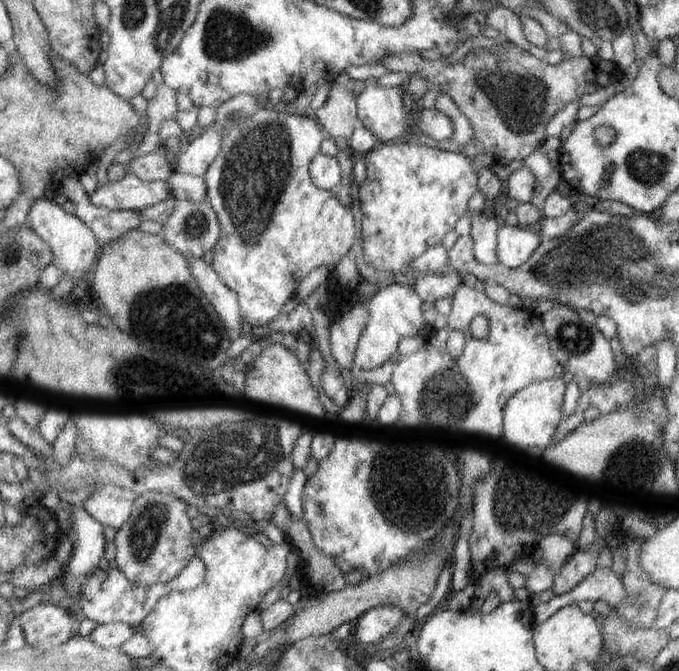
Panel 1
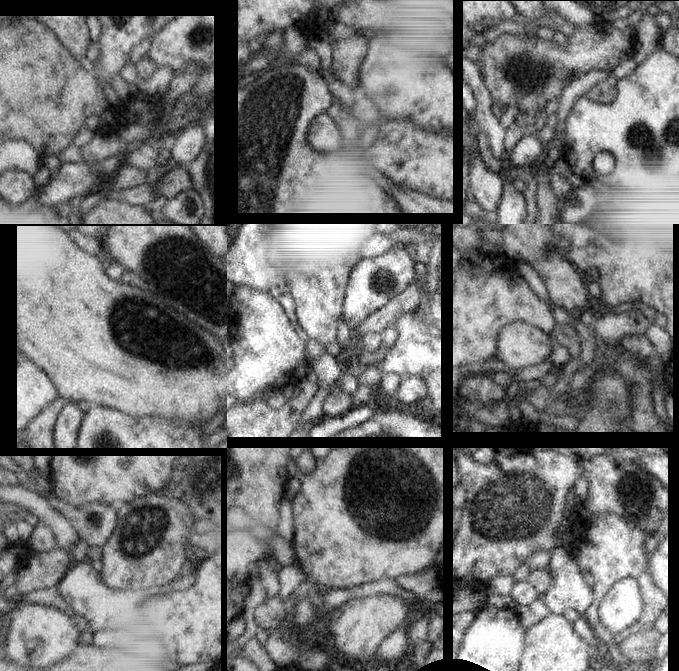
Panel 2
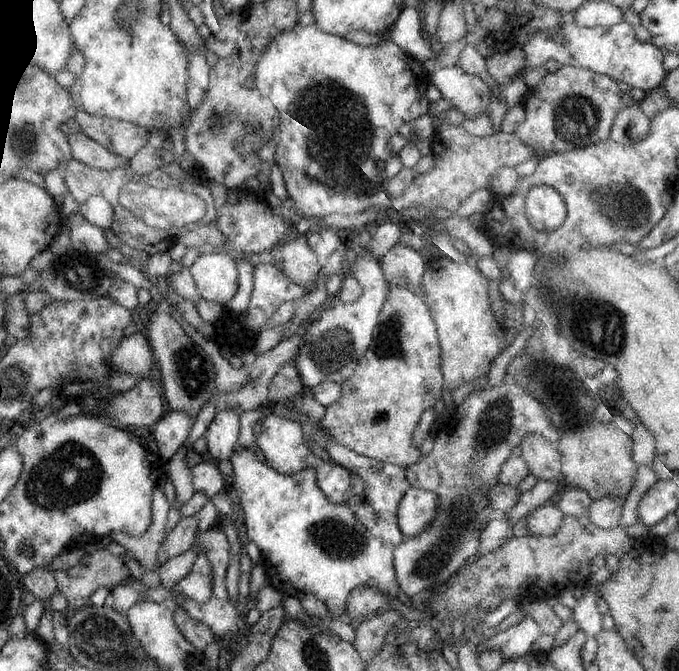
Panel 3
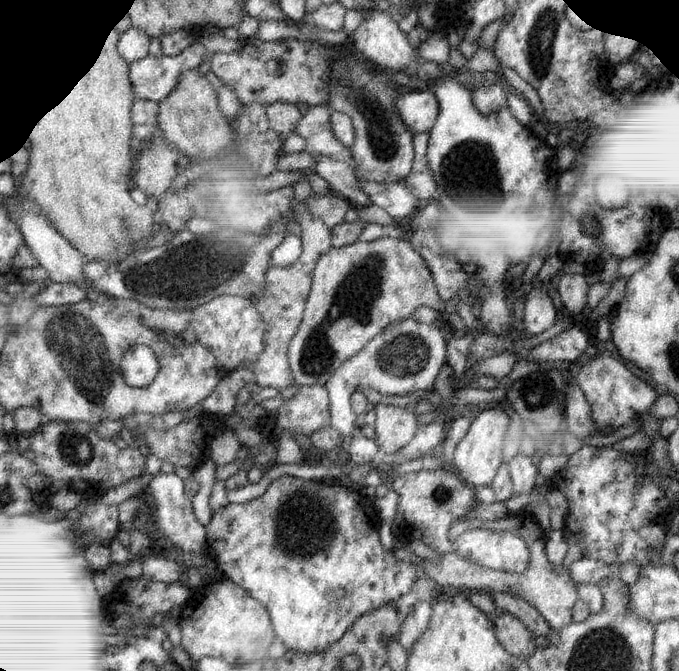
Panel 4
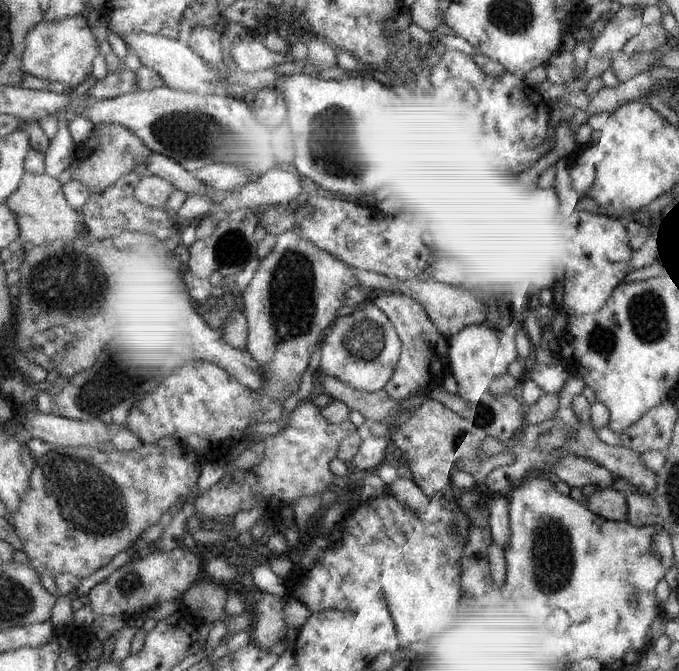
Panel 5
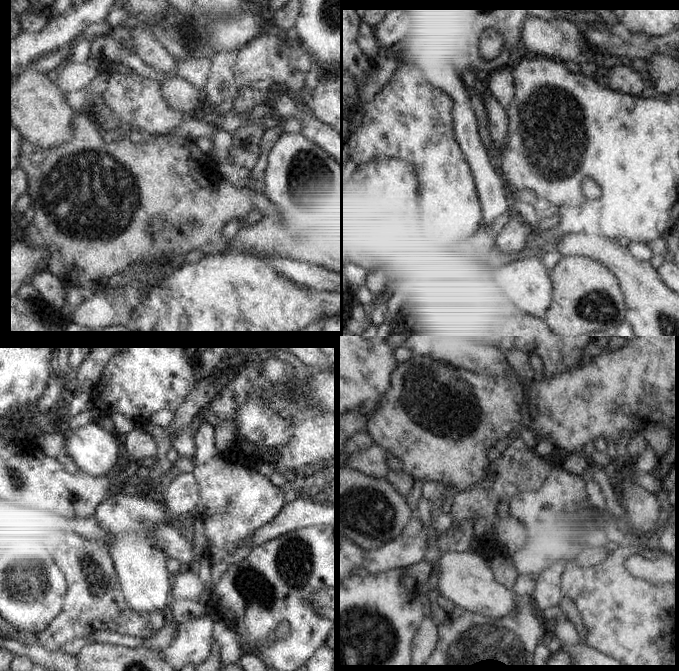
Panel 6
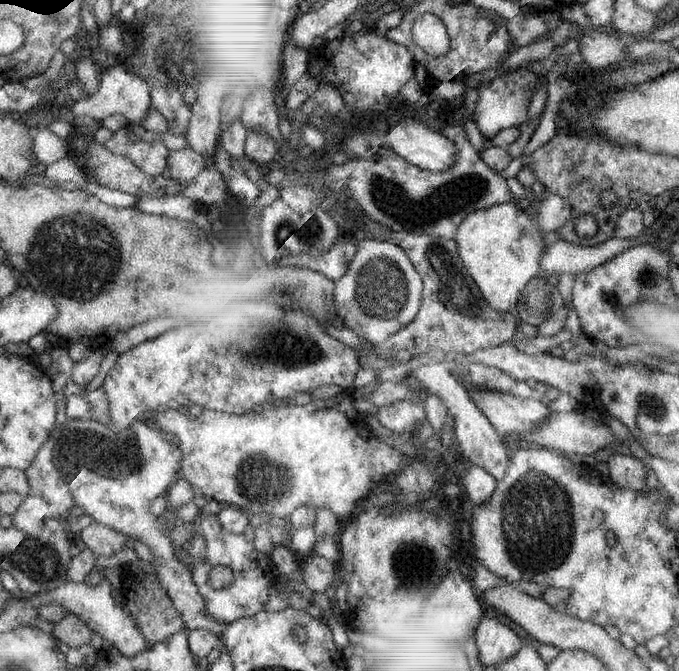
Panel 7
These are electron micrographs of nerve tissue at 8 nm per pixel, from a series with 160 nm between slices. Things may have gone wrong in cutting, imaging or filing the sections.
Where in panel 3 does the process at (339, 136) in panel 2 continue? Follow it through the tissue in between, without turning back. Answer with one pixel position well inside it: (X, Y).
(415, 509)

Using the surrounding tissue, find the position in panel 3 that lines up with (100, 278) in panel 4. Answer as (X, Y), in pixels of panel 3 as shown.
(618, 275)

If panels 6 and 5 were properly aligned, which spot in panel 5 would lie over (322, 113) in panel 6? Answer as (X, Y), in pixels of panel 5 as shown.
(308, 221)

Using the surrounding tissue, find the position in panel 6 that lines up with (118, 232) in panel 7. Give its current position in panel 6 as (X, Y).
(130, 169)

